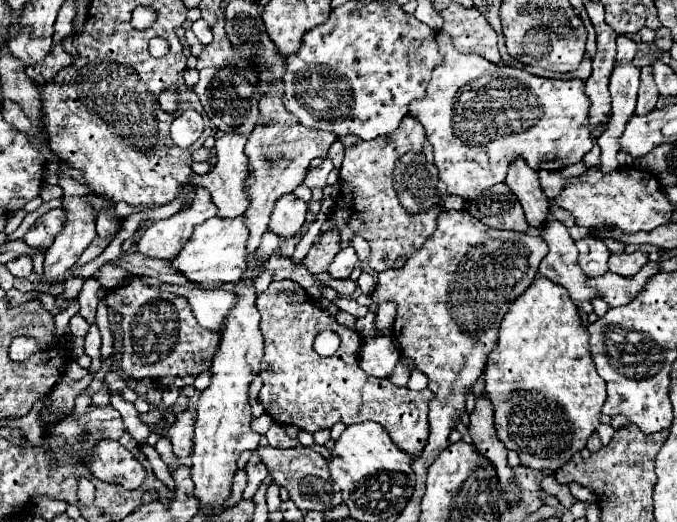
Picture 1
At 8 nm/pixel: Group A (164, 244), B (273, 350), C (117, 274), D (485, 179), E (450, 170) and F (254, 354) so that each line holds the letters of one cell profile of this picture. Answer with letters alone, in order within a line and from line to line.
A
B
C
D E
F

